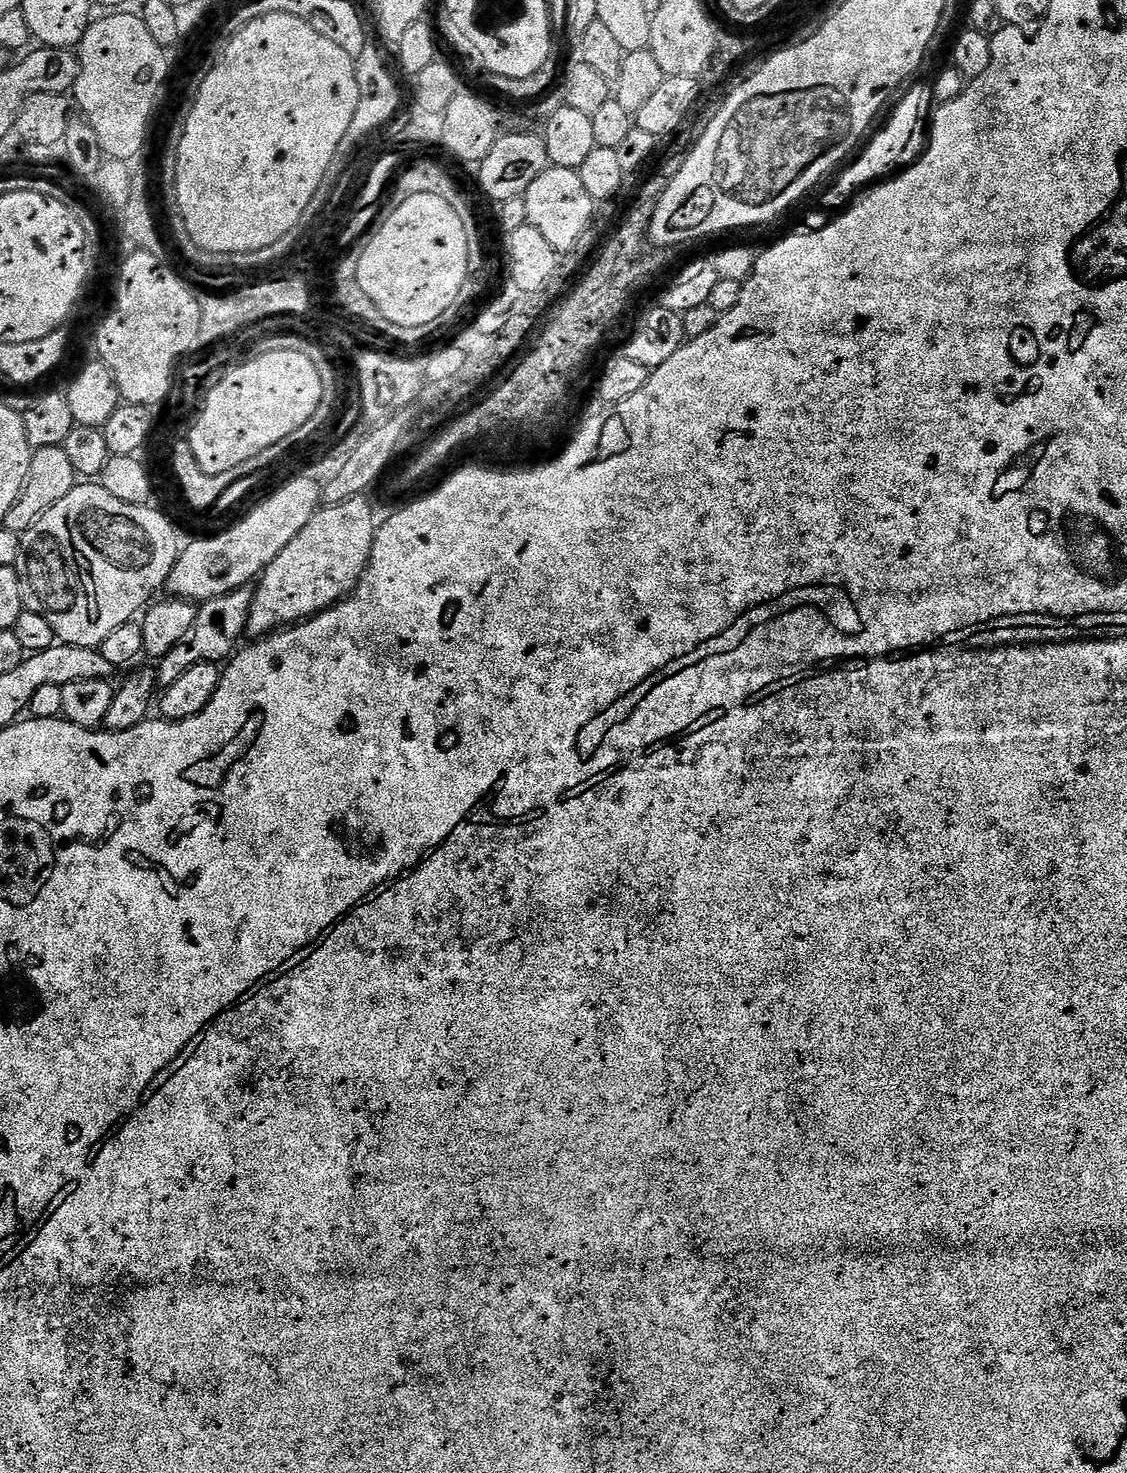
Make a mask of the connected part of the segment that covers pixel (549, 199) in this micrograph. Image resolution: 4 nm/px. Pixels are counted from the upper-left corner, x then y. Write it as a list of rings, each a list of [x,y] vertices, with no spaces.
[[[545,168],[538,178],[534,178],[534,182],[530,182],[522,199],[528,215],[527,223],[536,228],[550,246],[554,246],[557,254],[570,251],[583,238],[592,220],[594,201],[590,194],[586,194],[586,186],[582,186],[580,173],[574,168]]]

